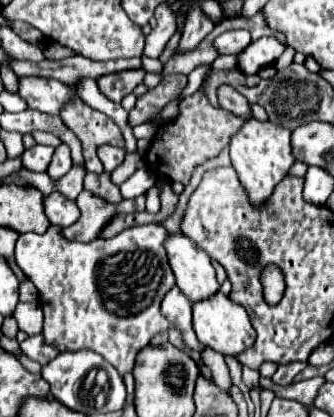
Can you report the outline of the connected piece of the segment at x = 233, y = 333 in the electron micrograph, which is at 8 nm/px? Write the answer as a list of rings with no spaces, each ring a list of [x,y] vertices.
[[[217,293],[217,295],[213,295],[213,299],[207,299],[201,303],[193,303],[193,329],[197,333],[197,339],[203,345],[211,347],[213,351],[217,351],[221,355],[231,355],[231,357],[237,357],[243,351],[247,351],[249,347],[253,347],[253,343],[257,339],[257,333],[251,327],[247,311],[241,305],[233,303],[223,293]]]

